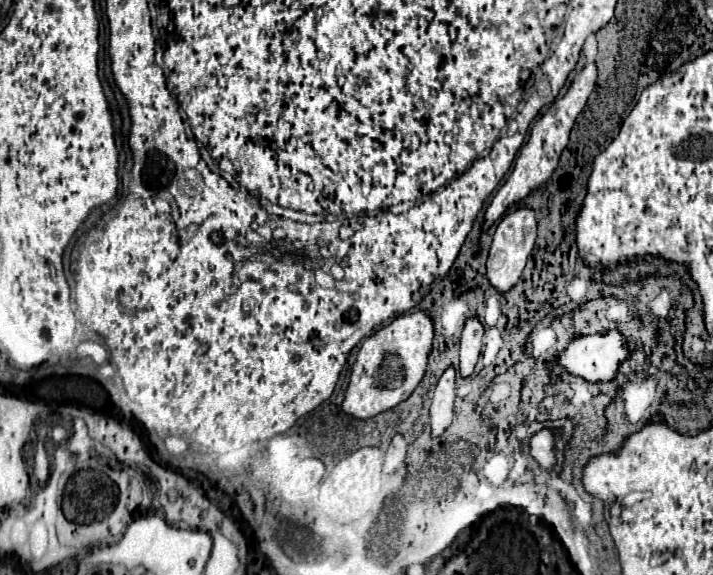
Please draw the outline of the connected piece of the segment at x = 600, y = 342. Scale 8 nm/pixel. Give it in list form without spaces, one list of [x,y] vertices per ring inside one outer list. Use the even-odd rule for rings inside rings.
[[[605,330],[605,332],[599,332],[599,334],[573,338],[573,340],[563,348],[563,352],[557,354],[555,364],[561,366],[563,370],[567,370],[571,376],[579,376],[579,378],[583,378],[583,380],[587,380],[587,382],[603,384],[603,382],[615,380],[617,368],[619,368],[625,360],[629,360],[629,358],[631,358],[631,350],[629,350],[629,344],[627,344],[625,334],[621,334],[619,330]]]

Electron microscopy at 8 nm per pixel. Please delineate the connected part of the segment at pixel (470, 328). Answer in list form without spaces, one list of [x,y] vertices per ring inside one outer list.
[[[467,318],[463,334],[461,334],[461,362],[459,362],[459,374],[463,378],[469,378],[475,370],[479,350],[481,350],[481,338],[483,338],[483,326],[477,318]]]

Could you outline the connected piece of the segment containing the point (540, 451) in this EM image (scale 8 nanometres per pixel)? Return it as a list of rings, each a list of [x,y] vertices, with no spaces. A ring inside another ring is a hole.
[[[541,430],[531,440],[531,454],[541,468],[551,468],[555,464],[555,436],[553,430]]]

